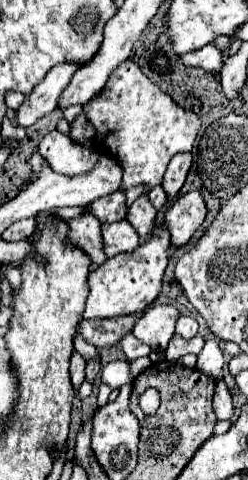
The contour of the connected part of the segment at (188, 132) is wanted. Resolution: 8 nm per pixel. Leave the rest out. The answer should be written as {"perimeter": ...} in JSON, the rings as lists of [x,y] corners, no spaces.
{"perimeter":[[[130,59],[110,75],[104,93],[86,107],[90,123],[96,127],[96,143],[102,153],[118,157],[124,177],[122,191],[134,185],[160,185],[162,175],[176,153],[192,151],[194,139],[200,131],[200,117],[178,107],[170,95],[162,93]]]}

